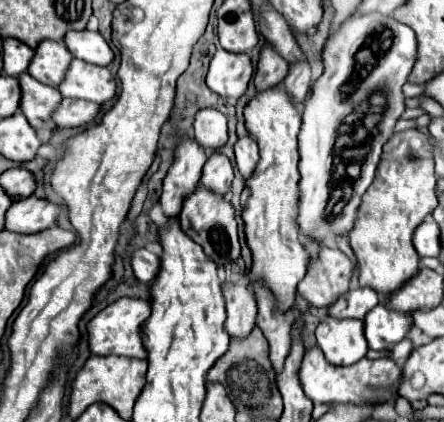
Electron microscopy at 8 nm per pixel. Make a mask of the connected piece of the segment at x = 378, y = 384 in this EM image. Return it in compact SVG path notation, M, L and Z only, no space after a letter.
M318 347L306 349L302 367L300 367L300 381L304 393L314 403L374 403L374 399L382 403L390 403L398 397L398 383L402 381L402 369L392 359L360 359L350 367L334 367L326 363L326 357Z

